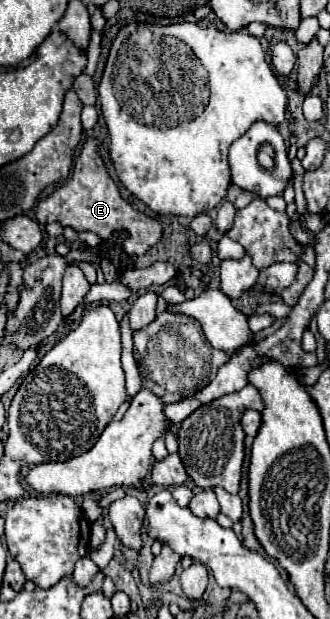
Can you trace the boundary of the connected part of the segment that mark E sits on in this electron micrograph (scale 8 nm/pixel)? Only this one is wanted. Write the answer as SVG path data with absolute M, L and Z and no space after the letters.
M86 140L78 160L74 162L74 174L72 178L60 186L52 196L44 198L36 206L36 220L44 226L48 222L58 222L62 226L74 228L76 232L94 232L100 238L108 238L116 230L124 230L127 237L123 247L126 252L134 252L143 255L148 252L150 246L154 246L162 236L162 226L158 220L148 218L146 214L134 210L118 192L118 186L108 176L106 166L98 154L98 142Z

